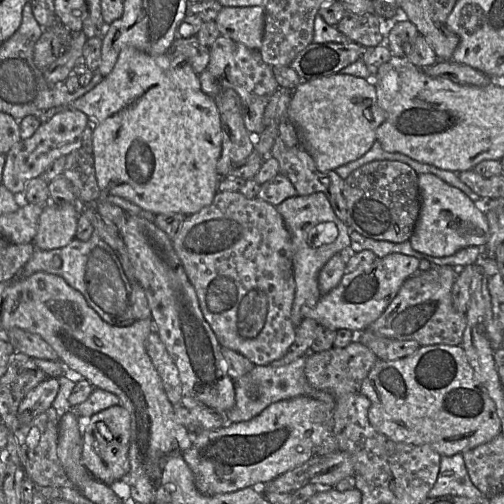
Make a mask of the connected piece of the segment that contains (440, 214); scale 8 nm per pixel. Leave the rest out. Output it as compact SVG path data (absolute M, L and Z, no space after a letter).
M433 174L418 177L420 213L409 241L420 253L447 257L467 247L485 247L489 239L489 224L485 214L458 188Z

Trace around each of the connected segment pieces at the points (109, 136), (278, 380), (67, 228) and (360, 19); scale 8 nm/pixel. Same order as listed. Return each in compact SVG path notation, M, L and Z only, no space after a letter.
M132 47L124 48L113 70L92 90L70 104L43 111L41 123L55 114L80 110L96 120L93 132L93 158L102 196L125 198L156 215L182 213L186 216L210 205L217 194L221 175L217 164L222 153L221 117L214 99L206 94L184 55L149 55Z
M304 318L301 324L295 329L295 341L283 357L273 361L271 365L255 365L246 375L234 380L235 405L223 414L227 423L249 421L273 403L299 396L324 402L333 411L335 407L334 397L325 391L313 388L305 377L307 357L305 355L310 352L318 325L314 319Z
M78 201L77 203L62 203L62 204L56 204L56 203L49 203L42 211L39 223L38 223L38 229L37 234L34 237L33 245L43 249L43 250L53 250L65 247L68 245L73 239L75 239L76 231L77 231L77 224L80 215L83 213L83 206L85 204L94 204L94 203L82 203L81 201Z
M346 11L336 28L352 42L368 48L381 44L383 36L379 26L380 22L376 15Z

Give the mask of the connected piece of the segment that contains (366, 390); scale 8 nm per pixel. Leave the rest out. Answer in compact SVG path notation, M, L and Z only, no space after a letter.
M420 346L415 353L404 358L391 361L378 359L359 392L371 401L368 420L376 431L395 442L428 445L441 456L463 453L491 441L502 432L495 403L476 378L462 346Z

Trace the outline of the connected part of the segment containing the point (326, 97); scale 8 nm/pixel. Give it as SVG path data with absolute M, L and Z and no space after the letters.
M336 73L299 84L292 92L288 118L317 169L329 172L359 159L371 149L386 114L377 103L374 85L364 78Z

